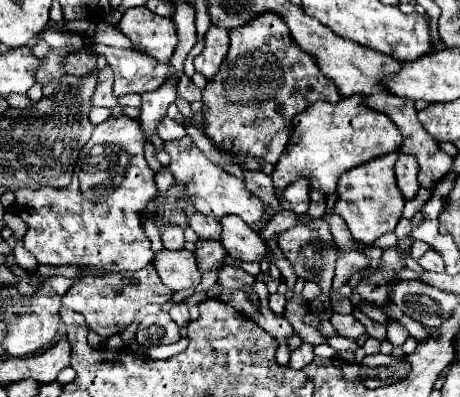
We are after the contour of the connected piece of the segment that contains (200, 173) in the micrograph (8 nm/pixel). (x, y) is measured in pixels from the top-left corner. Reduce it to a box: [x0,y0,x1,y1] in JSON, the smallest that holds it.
[165,136,267,228]

